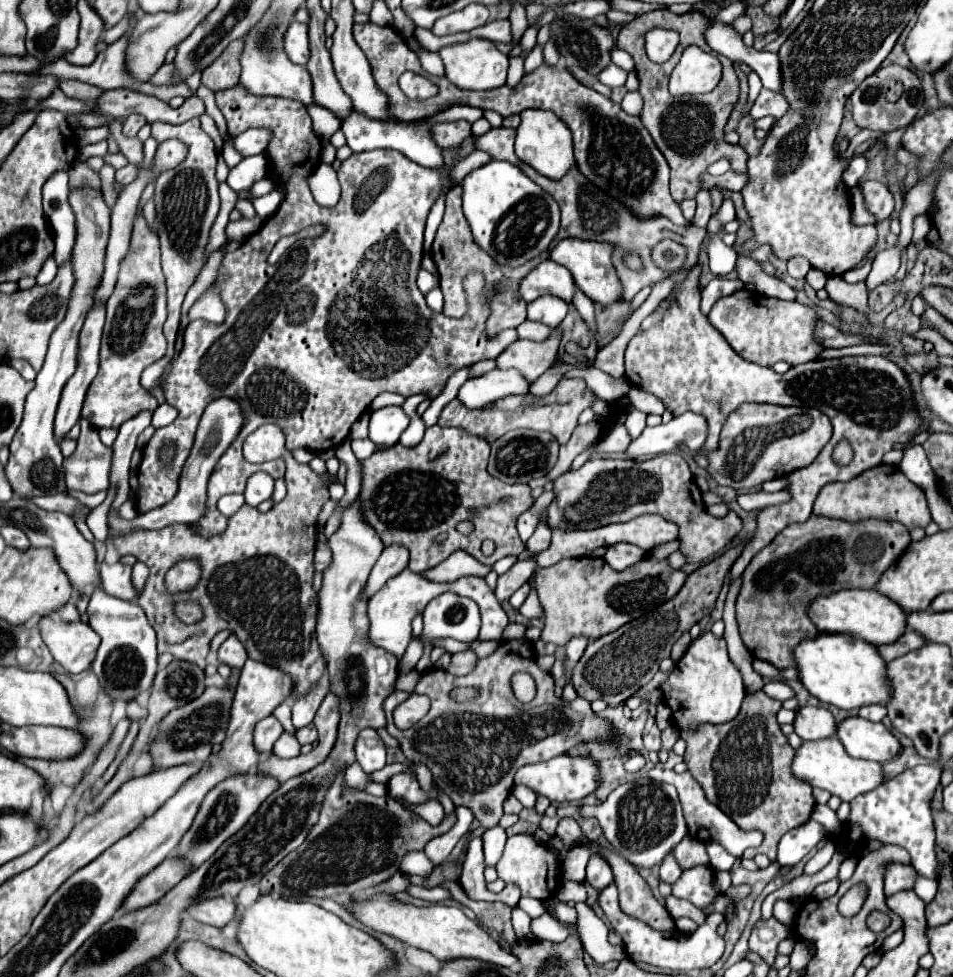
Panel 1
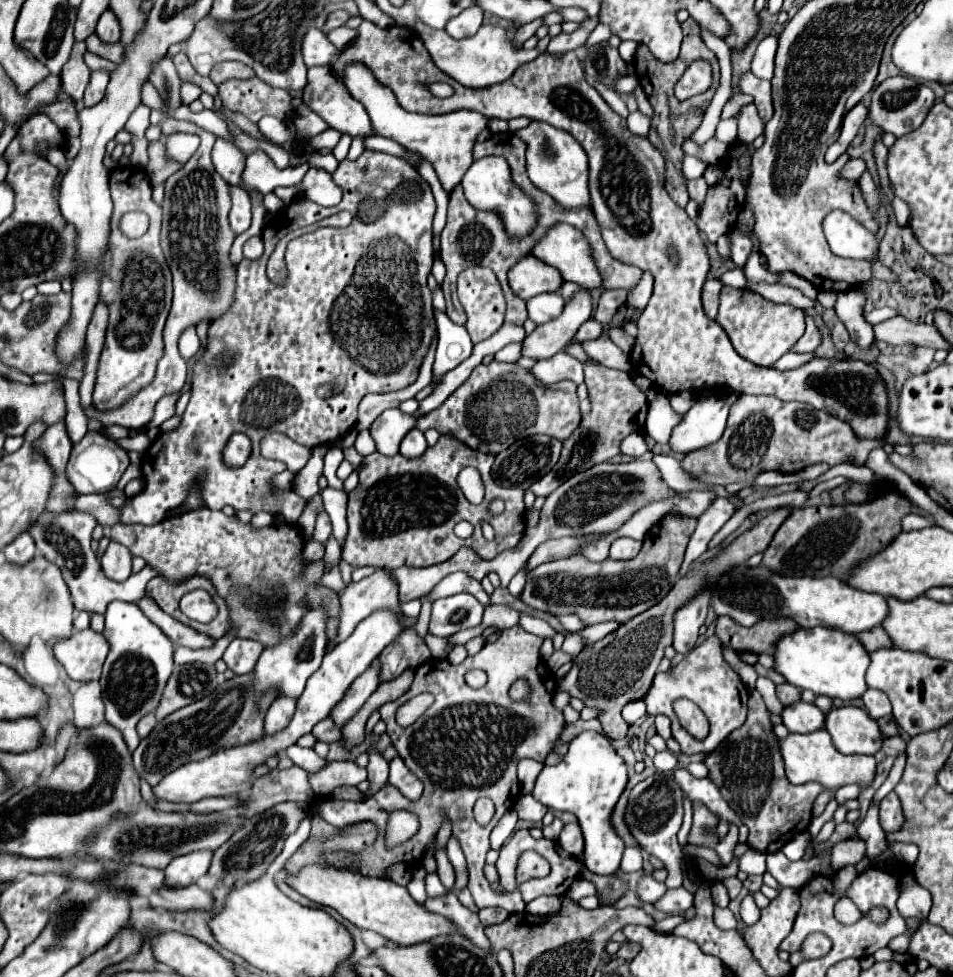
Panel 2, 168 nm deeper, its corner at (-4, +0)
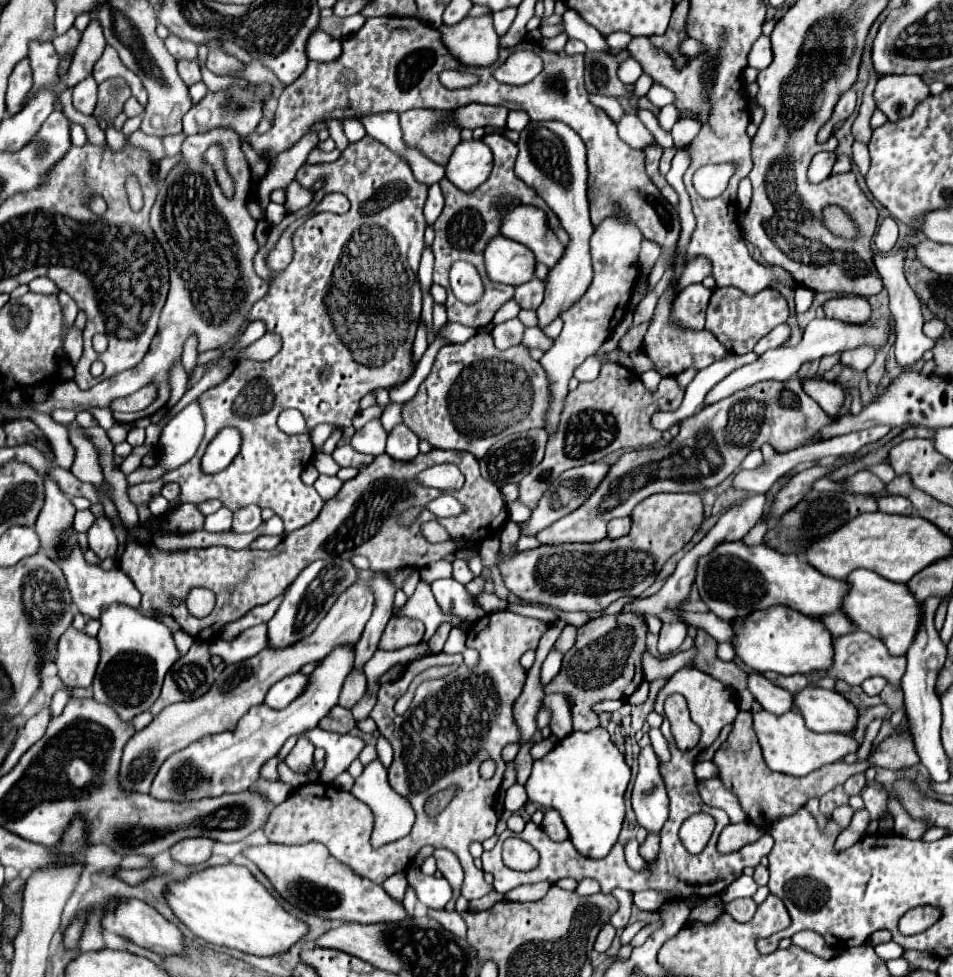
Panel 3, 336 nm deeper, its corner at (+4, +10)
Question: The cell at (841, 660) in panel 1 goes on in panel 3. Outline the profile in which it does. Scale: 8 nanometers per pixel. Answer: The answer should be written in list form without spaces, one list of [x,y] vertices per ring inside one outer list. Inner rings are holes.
[[[769,607],[755,611],[747,617],[739,617],[733,623],[737,657],[753,671],[775,671],[781,675],[811,675],[823,673],[833,667],[833,637],[821,619],[803,615],[789,607]]]

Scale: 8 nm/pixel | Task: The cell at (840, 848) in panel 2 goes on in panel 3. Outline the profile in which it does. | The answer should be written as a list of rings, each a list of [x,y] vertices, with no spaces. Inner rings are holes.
[[[845,805],[845,807],[837,807],[835,811],[833,811],[833,821],[841,827],[841,829],[847,829],[847,813],[853,813],[853,809],[849,807],[849,805]]]

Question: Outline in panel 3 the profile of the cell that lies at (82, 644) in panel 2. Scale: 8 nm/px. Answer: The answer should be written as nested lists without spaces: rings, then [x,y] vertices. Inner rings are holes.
[[[69,627],[57,641],[55,663],[65,685],[89,687],[99,663],[99,641],[85,631]]]

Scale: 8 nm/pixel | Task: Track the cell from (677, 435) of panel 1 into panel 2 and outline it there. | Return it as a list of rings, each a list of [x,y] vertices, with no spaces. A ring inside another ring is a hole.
[[[729,389],[723,395],[719,393],[699,399],[675,427],[669,441],[671,449],[685,455],[715,443],[723,435],[729,409],[739,399],[739,395],[739,391]]]

